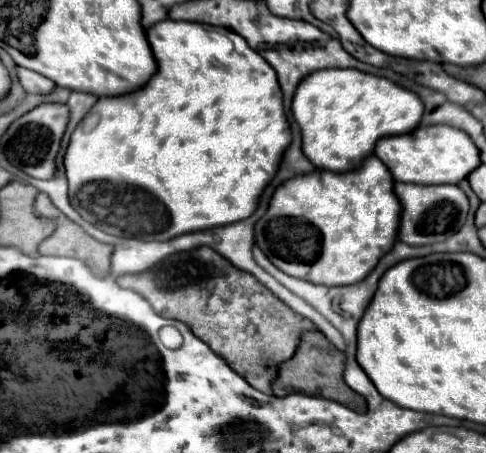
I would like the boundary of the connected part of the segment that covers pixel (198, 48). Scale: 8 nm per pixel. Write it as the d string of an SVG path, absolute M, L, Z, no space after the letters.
M167 19L167 21L155 23L151 31L147 31L147 39L153 49L159 73L153 75L151 81L135 93L129 93L123 97L101 97L71 135L69 147L63 157L65 175L69 181L71 205L85 221L93 223L101 231L109 235L117 235L117 237L135 237L143 241L167 241L183 233L215 229L215 227L231 225L235 221L243 221L251 217L257 209L257 201L261 193L277 175L285 149L291 145L291 131L289 131L285 111L283 111L283 93L277 83L277 73L271 69L271 65L267 65L267 61L263 61L263 57L259 57L259 53L255 53L247 45L247 41L243 41L241 35L223 27Z

